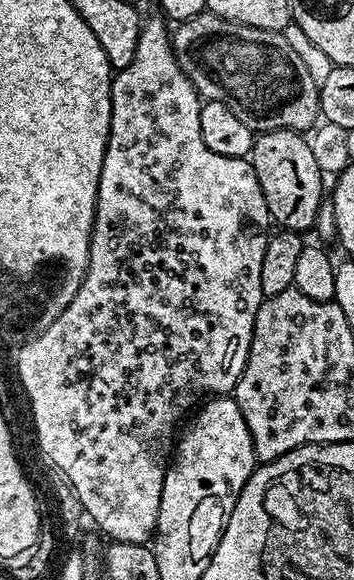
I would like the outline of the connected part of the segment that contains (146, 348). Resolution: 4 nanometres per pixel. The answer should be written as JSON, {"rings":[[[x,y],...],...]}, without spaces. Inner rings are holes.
{"rings":[[[158,20],[142,22],[137,51],[133,51],[133,63],[118,70],[111,78],[109,139],[105,147],[105,159],[101,163],[89,261],[81,287],[73,295],[73,303],[69,303],[69,307],[65,307],[41,335],[17,349],[19,381],[27,392],[25,397],[31,406],[38,452],[44,453],[63,472],[62,480],[70,485],[80,500],[84,514],[95,520],[101,532],[108,533],[111,541],[138,545],[148,544],[155,536],[155,524],[161,507],[161,487],[165,483],[169,458],[177,441],[175,424],[179,420],[182,422],[196,408],[194,397],[207,399],[212,395],[230,394],[241,379],[241,371],[245,371],[249,347],[255,334],[257,311],[265,300],[261,291],[261,259],[265,259],[269,236],[267,228],[273,225],[261,183],[257,183],[250,160],[246,157],[217,155],[217,151],[209,151],[209,147],[205,147],[205,139],[201,139],[201,98],[177,63],[168,22]]]}

